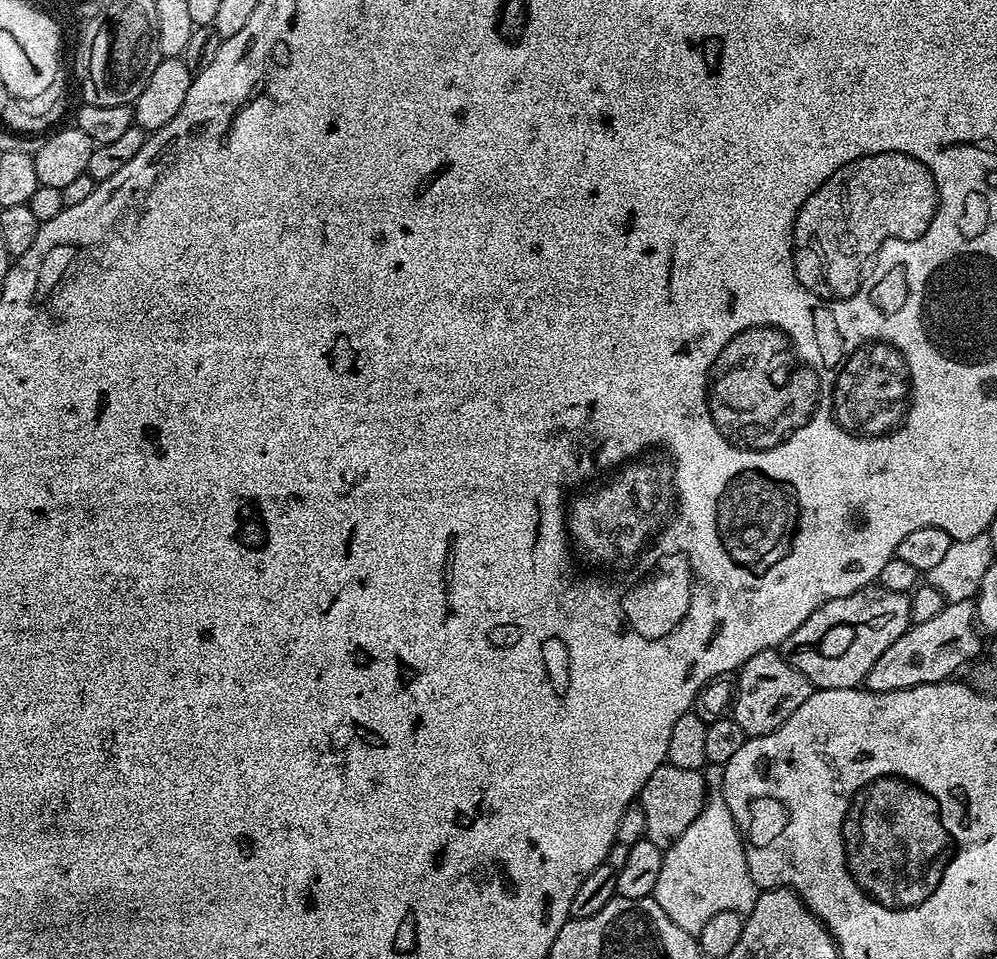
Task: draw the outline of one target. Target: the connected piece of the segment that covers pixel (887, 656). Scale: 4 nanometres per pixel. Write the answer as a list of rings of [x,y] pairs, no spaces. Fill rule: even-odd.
[[[972,600],[945,603],[942,614],[930,618],[930,622],[912,624],[902,634],[902,638],[894,642],[894,646],[886,646],[886,650],[882,650],[878,662],[870,666],[870,674],[866,674],[863,687],[869,692],[906,690],[910,686],[937,684],[955,677],[956,671],[967,660],[979,654],[979,635],[976,605]]]

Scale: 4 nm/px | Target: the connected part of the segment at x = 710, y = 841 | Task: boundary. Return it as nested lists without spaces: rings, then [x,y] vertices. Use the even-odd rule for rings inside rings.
[[[709,795],[698,818],[686,826],[686,834],[664,852],[662,874],[658,874],[652,896],[658,906],[666,910],[666,918],[670,918],[674,926],[699,934],[716,914],[723,911],[746,914],[754,906],[757,895],[734,814],[730,814],[730,806],[726,806],[723,795]]]

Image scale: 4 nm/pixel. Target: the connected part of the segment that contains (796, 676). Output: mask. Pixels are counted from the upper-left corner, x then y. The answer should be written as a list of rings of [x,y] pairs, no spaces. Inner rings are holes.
[[[779,651],[759,652],[738,669],[736,698],[730,716],[738,722],[738,726],[742,726],[745,737],[770,734],[782,726],[782,722],[786,722],[786,718],[790,718],[790,714],[802,706],[802,702],[806,702],[812,691],[812,683],[801,672],[794,670],[794,666],[790,666]]]

